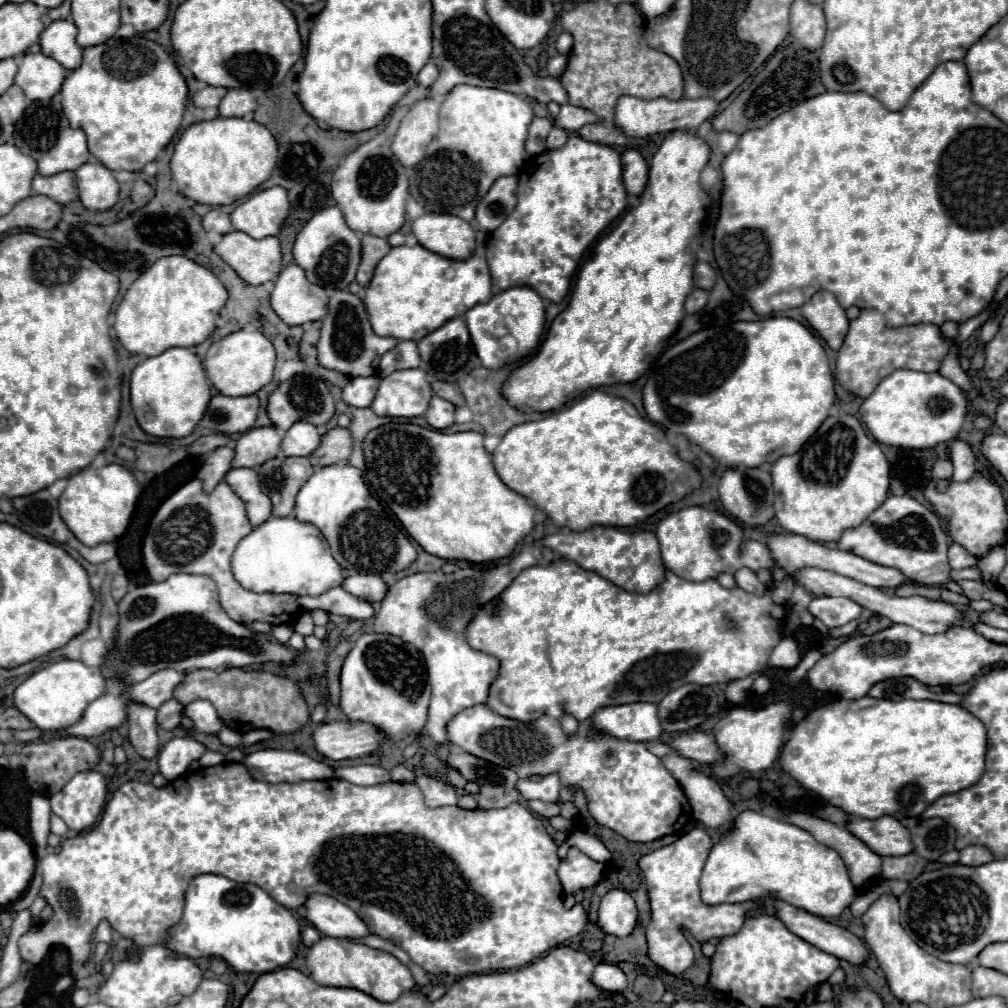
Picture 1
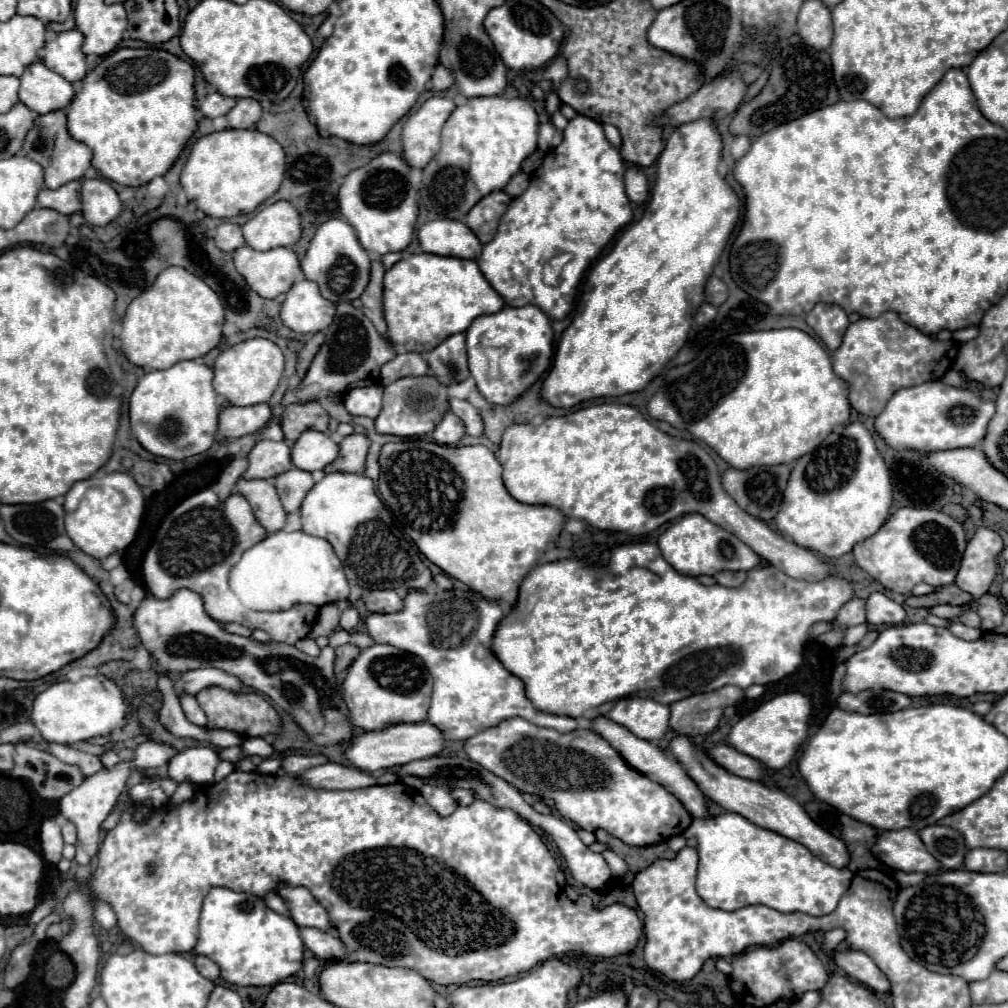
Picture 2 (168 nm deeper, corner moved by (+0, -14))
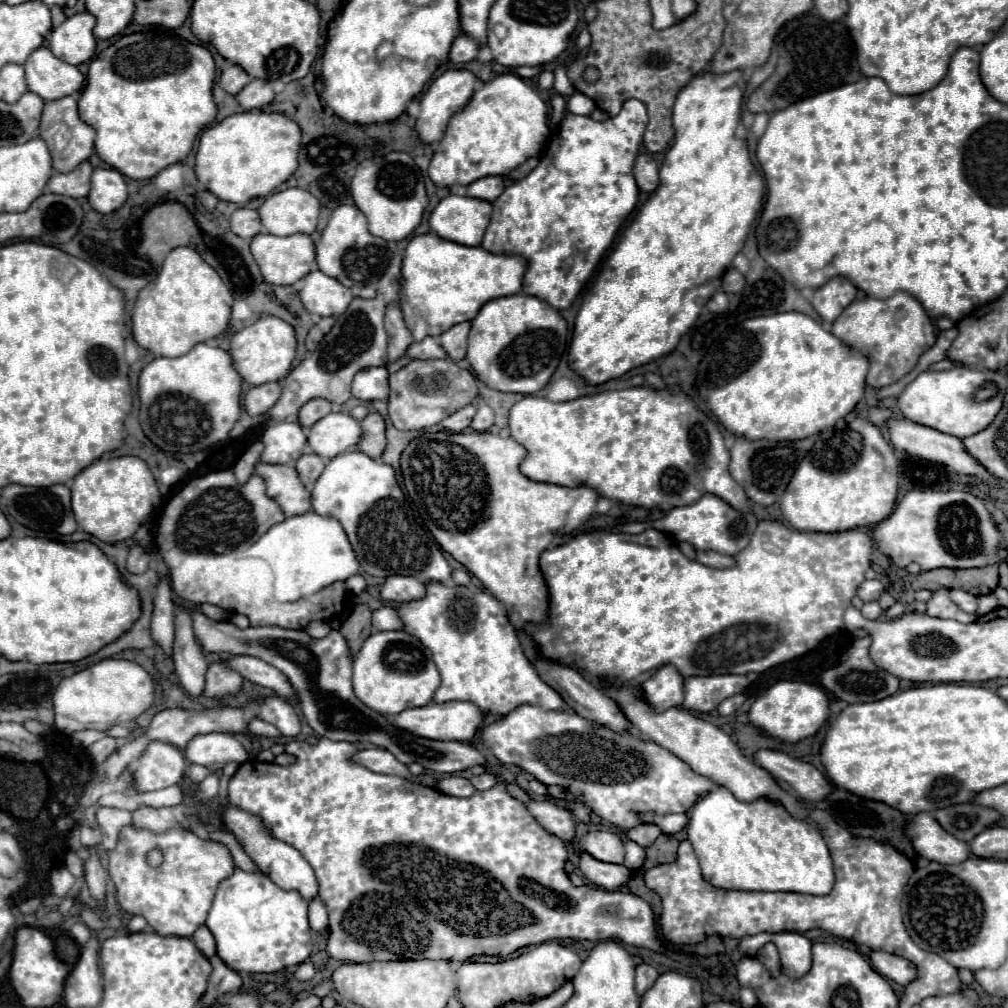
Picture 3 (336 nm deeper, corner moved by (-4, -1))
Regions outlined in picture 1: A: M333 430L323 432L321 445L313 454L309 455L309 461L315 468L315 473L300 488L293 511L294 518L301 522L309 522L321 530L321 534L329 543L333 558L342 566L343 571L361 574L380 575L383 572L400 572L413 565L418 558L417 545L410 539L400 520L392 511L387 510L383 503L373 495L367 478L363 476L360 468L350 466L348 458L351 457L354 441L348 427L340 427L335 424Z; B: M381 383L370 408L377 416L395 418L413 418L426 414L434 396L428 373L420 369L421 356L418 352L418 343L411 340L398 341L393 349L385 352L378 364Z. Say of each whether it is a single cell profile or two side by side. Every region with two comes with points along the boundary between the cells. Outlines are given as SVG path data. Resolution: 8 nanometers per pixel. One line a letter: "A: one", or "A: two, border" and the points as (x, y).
A: two, border (346, 462), (341, 460), (315, 468)
B: two, border (419, 367), (396, 369), (381, 378)

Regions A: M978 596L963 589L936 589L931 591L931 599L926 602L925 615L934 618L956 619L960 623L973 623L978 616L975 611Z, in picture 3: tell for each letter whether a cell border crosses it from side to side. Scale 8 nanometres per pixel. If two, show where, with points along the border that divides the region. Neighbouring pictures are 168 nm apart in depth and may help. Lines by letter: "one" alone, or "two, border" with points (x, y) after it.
A: two, border (950, 590), (949, 597), (963, 610), (974, 614)

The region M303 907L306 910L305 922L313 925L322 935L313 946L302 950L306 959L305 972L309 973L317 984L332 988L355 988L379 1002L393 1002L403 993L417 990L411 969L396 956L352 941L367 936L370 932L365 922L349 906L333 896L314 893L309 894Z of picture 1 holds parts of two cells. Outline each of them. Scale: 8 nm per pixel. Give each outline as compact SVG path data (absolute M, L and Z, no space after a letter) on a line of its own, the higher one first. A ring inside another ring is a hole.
M309 894L303 904L307 924L313 925L322 937L355 939L367 936L365 922L343 902L327 894Z
M324 936L309 949L303 948L302 955L306 959L305 972L321 986L355 988L379 1002L393 1002L403 993L417 990L409 966L390 952L369 948L365 944L353 942L352 939Z

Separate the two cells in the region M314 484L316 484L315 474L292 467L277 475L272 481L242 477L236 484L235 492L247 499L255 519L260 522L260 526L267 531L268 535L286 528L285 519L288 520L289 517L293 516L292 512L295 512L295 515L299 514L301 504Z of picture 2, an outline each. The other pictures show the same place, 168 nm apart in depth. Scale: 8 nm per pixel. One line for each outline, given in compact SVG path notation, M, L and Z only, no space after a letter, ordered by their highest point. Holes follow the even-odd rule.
M292 467L272 479L277 494L289 517L299 514L301 504L309 490L316 484L316 476L312 472Z
M242 477L236 484L235 492L247 499L255 519L267 531L267 535L286 528L285 519L288 520L289 515L285 512L272 481Z

